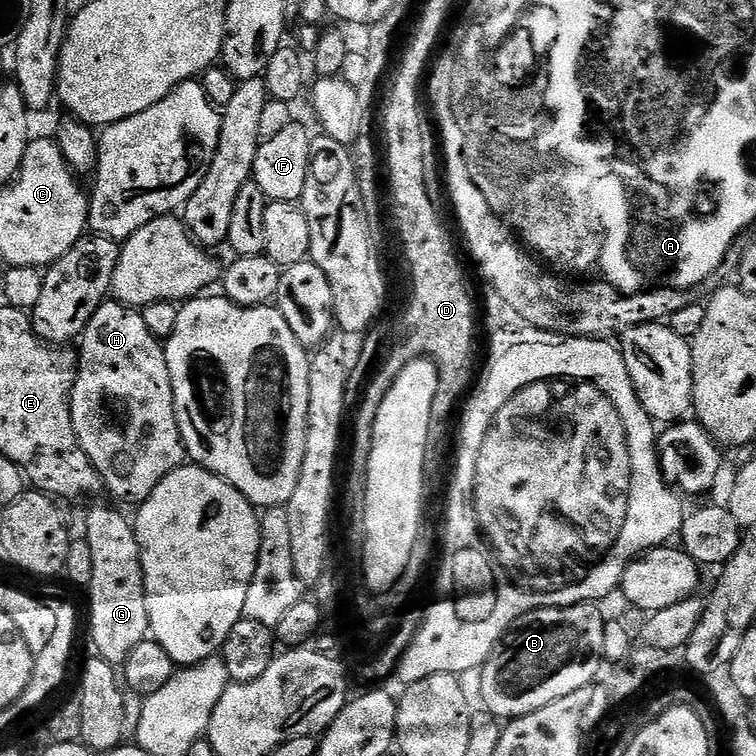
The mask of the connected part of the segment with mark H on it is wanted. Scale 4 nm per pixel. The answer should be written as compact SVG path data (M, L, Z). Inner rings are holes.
M115 298L105 299L94 318L84 327L78 341L78 367L72 391L72 421L78 442L98 470L107 495L139 506L175 468L185 463L184 439L180 436L170 370L166 366L164 344L146 330L143 311L128 308Z

